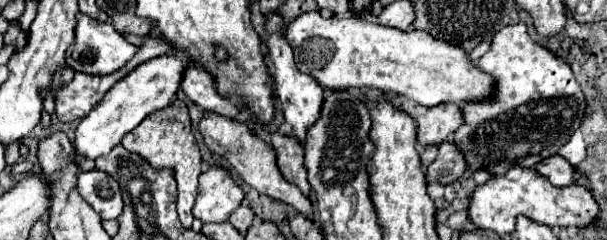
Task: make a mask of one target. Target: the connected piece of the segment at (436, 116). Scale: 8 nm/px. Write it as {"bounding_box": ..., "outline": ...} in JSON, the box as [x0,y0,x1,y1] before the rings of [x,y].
{"bounding_box":[402,101,462,147],"outline":[[[412,101],[412,109],[406,109],[404,105],[402,109],[418,123],[418,143],[422,147],[440,145],[462,125],[462,105],[446,103],[438,107],[424,107]]]}

